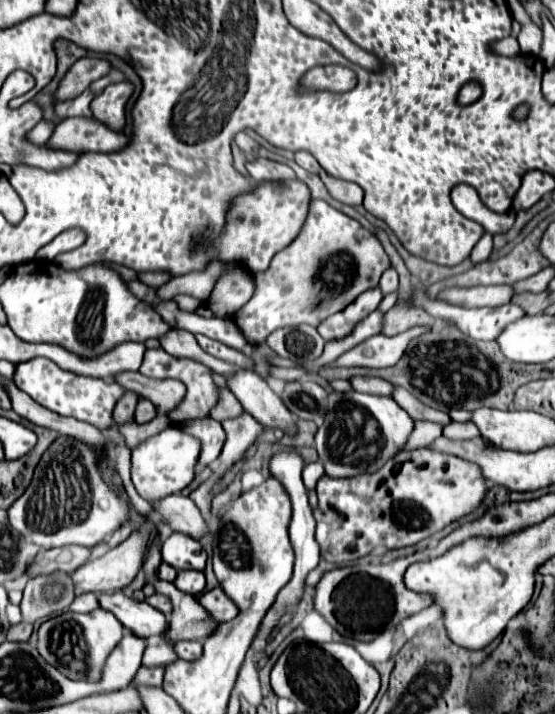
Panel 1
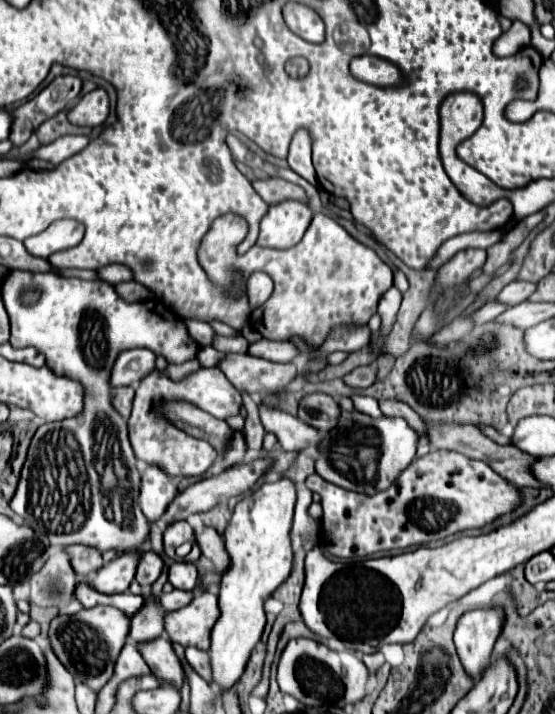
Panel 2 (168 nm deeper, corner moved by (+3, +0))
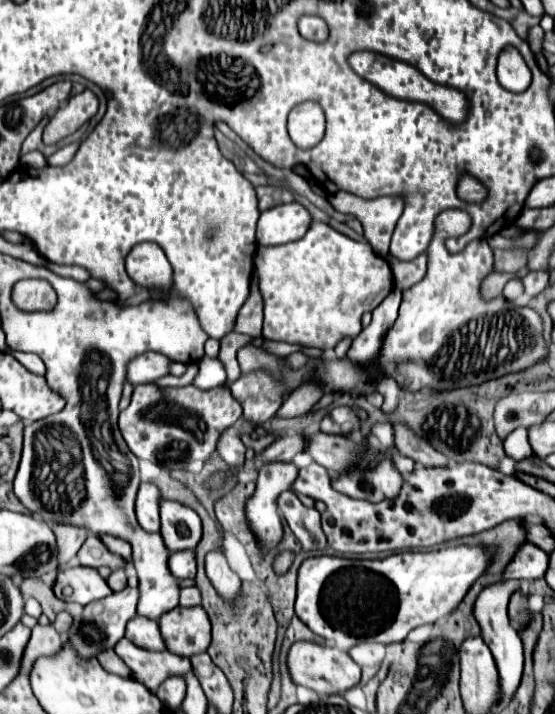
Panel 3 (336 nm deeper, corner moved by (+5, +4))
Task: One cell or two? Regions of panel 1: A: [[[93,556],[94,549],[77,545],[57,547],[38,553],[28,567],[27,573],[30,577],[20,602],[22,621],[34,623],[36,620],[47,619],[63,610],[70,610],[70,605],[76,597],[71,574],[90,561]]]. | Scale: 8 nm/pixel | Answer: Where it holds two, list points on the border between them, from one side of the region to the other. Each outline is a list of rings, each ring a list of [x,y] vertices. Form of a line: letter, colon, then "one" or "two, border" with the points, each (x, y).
A: two, border (70, 575), (63, 570), (54, 570), (30, 576)

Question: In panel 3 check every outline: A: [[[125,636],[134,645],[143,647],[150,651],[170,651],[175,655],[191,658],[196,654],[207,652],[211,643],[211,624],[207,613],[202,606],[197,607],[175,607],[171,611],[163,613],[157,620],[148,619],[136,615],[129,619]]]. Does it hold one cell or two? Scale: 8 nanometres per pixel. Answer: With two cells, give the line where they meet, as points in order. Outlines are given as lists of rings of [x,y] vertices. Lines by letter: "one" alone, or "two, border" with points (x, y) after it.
A: two, border (157, 620), (159, 634), (167, 649)

